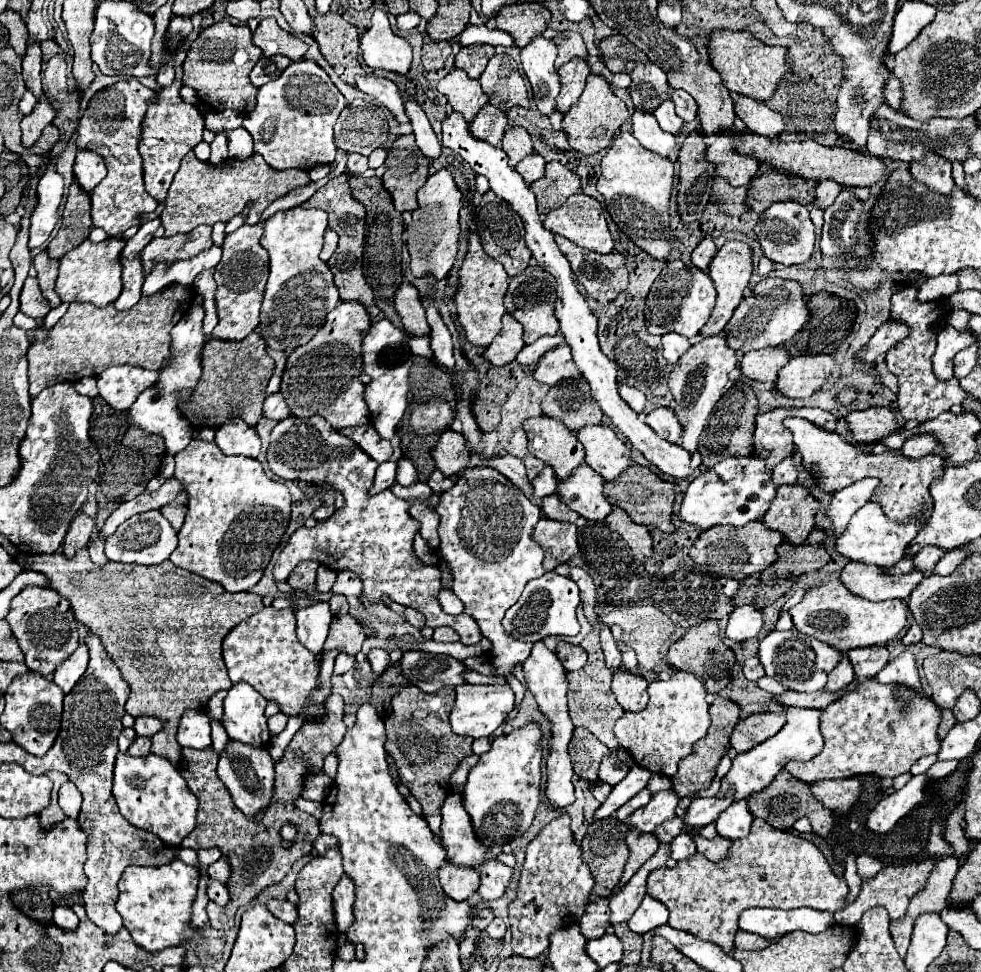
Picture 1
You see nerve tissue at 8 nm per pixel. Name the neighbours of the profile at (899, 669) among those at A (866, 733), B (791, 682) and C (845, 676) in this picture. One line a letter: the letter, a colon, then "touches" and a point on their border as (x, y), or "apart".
A: touches (898, 683)
B: apart
C: apart

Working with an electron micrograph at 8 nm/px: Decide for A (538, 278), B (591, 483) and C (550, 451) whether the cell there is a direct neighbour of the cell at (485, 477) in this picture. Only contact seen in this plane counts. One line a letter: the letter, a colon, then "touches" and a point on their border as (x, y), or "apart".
A: apart
B: apart
C: apart

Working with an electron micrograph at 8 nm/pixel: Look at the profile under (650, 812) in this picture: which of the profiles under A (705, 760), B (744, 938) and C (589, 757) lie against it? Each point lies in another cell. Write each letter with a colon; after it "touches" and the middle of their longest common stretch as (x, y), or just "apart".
A: touches (675, 792)
B: apart
C: apart

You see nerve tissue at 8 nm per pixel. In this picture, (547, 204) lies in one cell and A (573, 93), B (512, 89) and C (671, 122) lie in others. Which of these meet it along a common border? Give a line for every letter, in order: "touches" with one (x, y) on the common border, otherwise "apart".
A: apart
B: apart
C: apart

